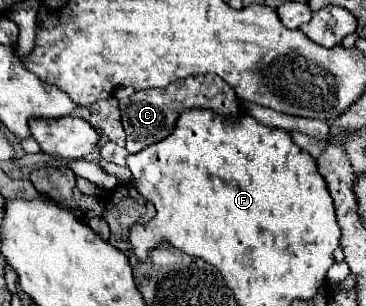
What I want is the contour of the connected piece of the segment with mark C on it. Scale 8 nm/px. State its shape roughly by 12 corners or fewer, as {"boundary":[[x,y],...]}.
{"boundary":[[217,74],[119,102],[127,152],[167,138],[183,110],[241,116]]}

